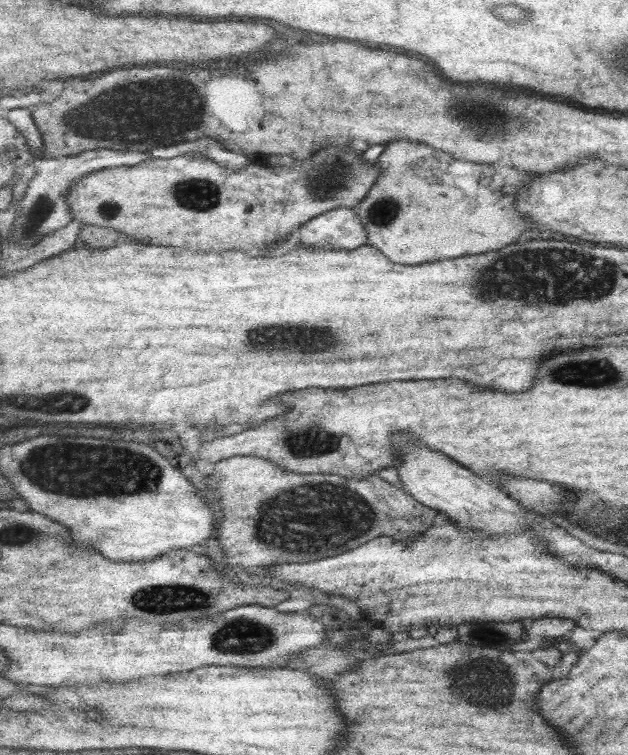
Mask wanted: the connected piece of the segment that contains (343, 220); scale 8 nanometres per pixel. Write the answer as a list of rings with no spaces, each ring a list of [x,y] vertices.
[[[349,207],[320,214],[301,228],[296,247],[355,250],[369,242],[367,229],[360,216]]]

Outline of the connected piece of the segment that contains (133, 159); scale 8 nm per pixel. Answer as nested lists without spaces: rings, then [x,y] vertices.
[[[97,149],[87,150],[77,156],[37,160],[37,163],[34,164],[37,167],[37,174],[31,179],[23,201],[18,202],[18,215],[15,216],[14,229],[12,230],[14,241],[20,245],[32,245],[42,240],[46,234],[67,226],[74,218],[71,207],[66,200],[69,196],[69,189],[76,180],[96,170],[133,166],[141,164],[149,158],[149,153],[141,151]]]

